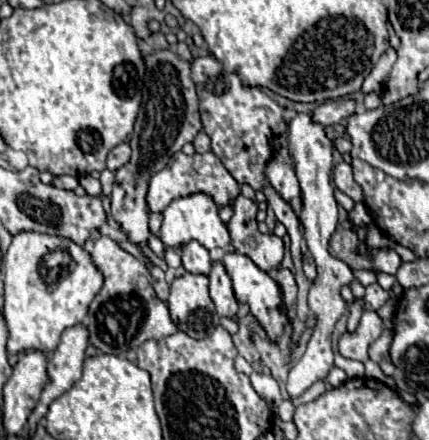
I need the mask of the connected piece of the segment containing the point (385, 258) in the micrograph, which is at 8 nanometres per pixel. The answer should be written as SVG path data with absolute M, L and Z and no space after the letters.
M393 248L377 250L377 252L371 254L369 266L375 268L375 270L381 270L381 272L387 272L387 274L395 274L397 268L401 266L401 258Z

